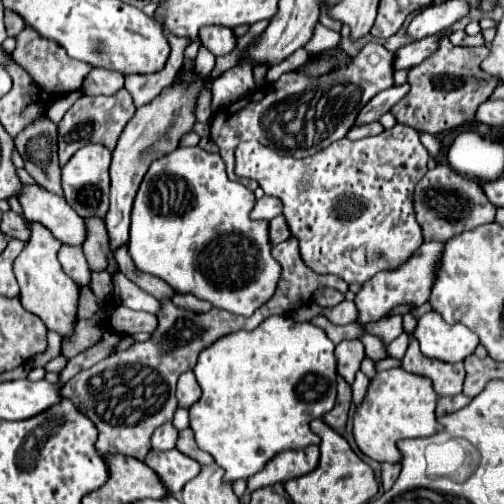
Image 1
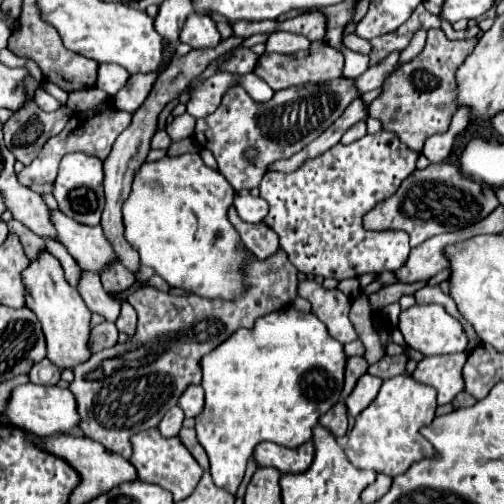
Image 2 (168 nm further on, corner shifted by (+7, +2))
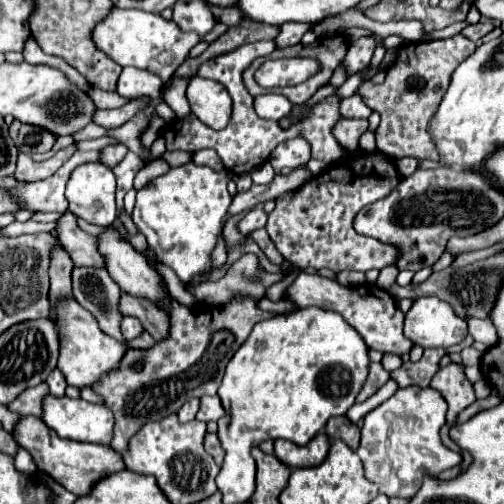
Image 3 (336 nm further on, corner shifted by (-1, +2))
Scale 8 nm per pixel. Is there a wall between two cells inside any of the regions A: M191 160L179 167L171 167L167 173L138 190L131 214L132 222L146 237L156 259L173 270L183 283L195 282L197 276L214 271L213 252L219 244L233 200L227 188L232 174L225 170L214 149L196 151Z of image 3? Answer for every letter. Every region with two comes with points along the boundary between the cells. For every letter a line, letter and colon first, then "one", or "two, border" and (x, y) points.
A: two, border (192, 161), (219, 171), (224, 170)

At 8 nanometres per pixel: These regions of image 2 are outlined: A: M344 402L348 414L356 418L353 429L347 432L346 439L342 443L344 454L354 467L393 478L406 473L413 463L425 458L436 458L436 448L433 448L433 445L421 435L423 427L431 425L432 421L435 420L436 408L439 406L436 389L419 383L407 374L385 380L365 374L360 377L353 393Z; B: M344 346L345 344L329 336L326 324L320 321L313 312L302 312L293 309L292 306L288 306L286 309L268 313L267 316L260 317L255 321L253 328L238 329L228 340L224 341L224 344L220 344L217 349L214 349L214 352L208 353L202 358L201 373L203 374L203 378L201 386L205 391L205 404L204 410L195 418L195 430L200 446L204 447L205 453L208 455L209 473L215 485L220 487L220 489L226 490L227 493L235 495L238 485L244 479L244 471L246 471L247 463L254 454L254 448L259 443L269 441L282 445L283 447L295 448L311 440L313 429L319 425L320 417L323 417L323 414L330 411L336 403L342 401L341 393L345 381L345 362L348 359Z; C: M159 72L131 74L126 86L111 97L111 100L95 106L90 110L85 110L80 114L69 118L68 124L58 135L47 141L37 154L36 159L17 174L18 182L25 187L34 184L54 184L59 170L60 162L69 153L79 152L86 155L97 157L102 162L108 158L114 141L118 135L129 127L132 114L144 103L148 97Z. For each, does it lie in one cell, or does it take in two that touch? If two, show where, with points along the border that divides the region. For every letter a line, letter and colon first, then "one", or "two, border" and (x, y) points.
A: two, border (383, 380), (375, 397), (355, 417)
B: one
C: two, border (111, 100), (120, 110), (126, 110), (131, 114)

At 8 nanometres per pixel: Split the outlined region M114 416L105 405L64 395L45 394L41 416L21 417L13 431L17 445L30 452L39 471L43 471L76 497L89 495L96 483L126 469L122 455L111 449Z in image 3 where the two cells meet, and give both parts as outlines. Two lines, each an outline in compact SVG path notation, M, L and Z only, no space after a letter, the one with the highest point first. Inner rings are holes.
M45 394L44 398L41 398L39 419L64 439L111 446L115 420L112 411L105 405L90 403L81 398L71 399L66 395L55 397L52 394Z
M21 417L16 428L14 428L13 437L17 445L30 452L39 471L43 471L52 477L54 481L59 482L64 489L68 489L76 497L89 495L96 483L99 483L104 477L126 469L122 455L111 449L111 446L104 446L101 443L73 441L59 437L39 417Z

